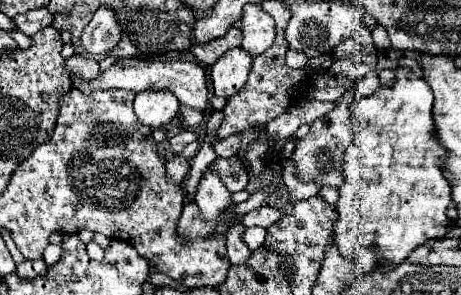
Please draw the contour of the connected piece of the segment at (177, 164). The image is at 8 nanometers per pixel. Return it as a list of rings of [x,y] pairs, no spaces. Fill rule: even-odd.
[[[174,156],[168,164],[166,164],[166,176],[176,182],[176,184],[182,184],[182,180],[186,178],[188,174],[188,168],[190,168],[190,162],[182,156]]]

